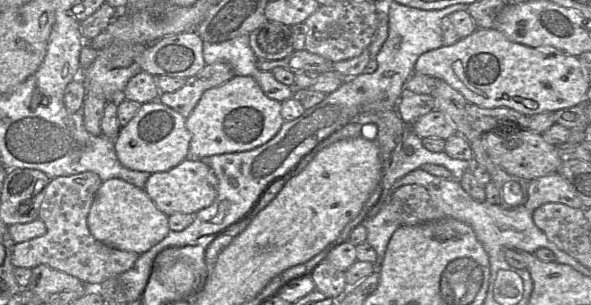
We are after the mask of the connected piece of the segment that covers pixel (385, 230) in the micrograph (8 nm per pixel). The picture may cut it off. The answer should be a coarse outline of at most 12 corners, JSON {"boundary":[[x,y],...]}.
{"boundary":[[390,194],[380,211],[361,224],[376,251],[375,270],[401,226]]}

